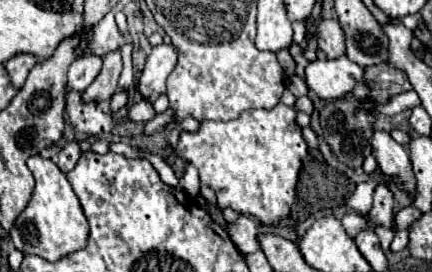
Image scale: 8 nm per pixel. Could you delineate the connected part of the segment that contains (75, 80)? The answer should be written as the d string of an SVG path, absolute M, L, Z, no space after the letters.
M101 57L75 59L69 67L69 87L73 91L85 91L101 71Z

